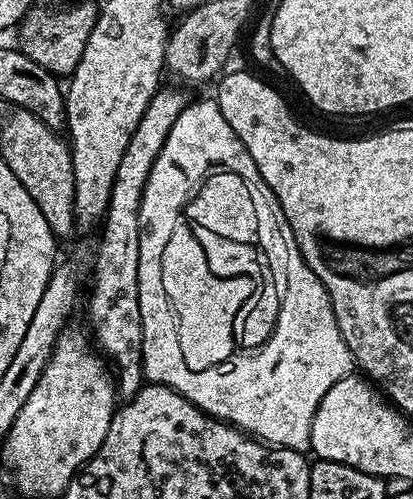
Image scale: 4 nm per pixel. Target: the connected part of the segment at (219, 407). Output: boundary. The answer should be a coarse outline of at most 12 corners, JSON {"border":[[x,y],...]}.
{"border":[[191,100],[140,203],[142,371],[209,417],[306,453],[356,369],[330,296],[290,257],[272,335],[183,220],[246,165]]}

